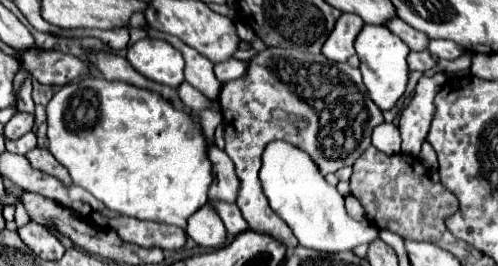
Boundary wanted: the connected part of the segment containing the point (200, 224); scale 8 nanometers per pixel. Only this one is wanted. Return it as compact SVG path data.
M210 204L202 206L200 210L196 210L196 214L188 218L186 234L204 248L222 248L226 242L224 224Z

